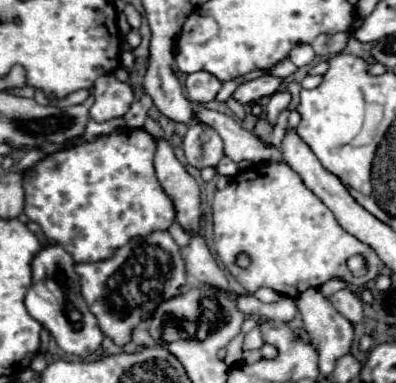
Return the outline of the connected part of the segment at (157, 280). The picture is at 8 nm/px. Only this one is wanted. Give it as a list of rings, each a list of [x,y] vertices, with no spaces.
[[[166,231],[136,237],[120,247],[114,257],[98,263],[78,263],[74,269],[80,275],[80,293],[98,319],[102,333],[120,347],[132,341],[132,331],[144,319],[150,319],[160,303],[184,293],[186,287],[186,265],[180,247]]]

